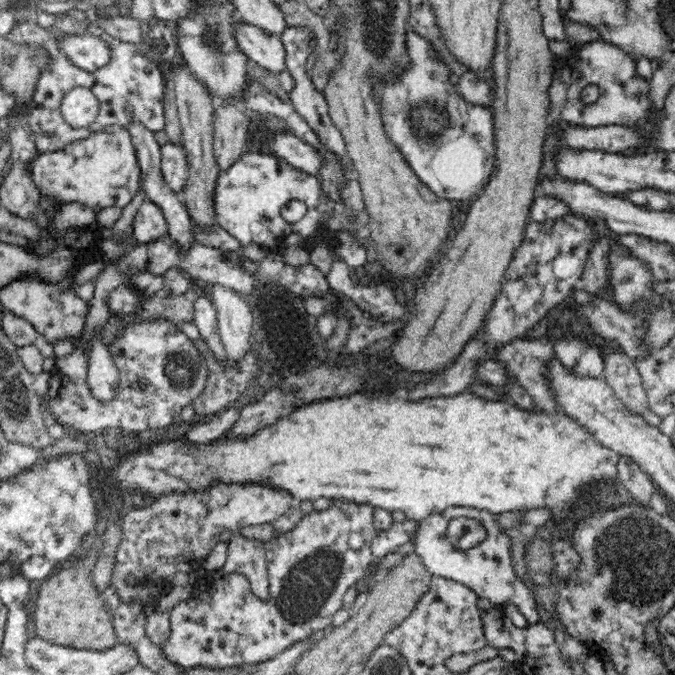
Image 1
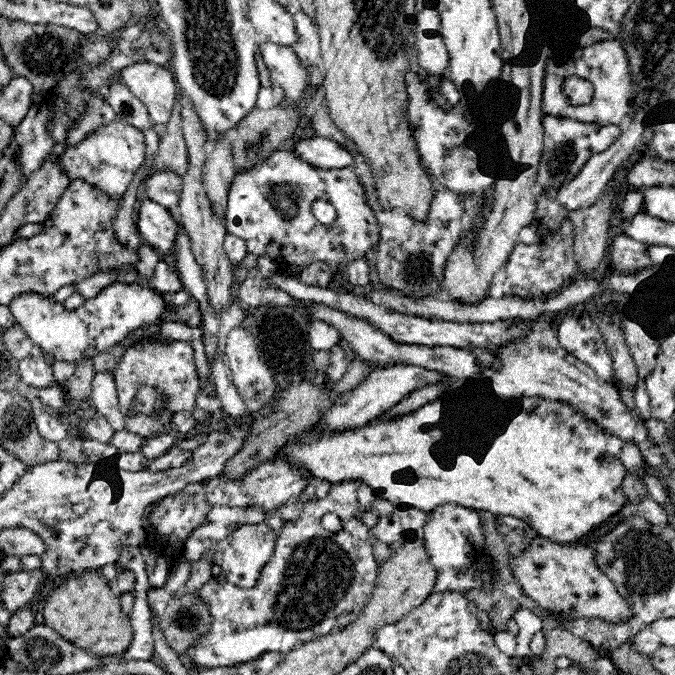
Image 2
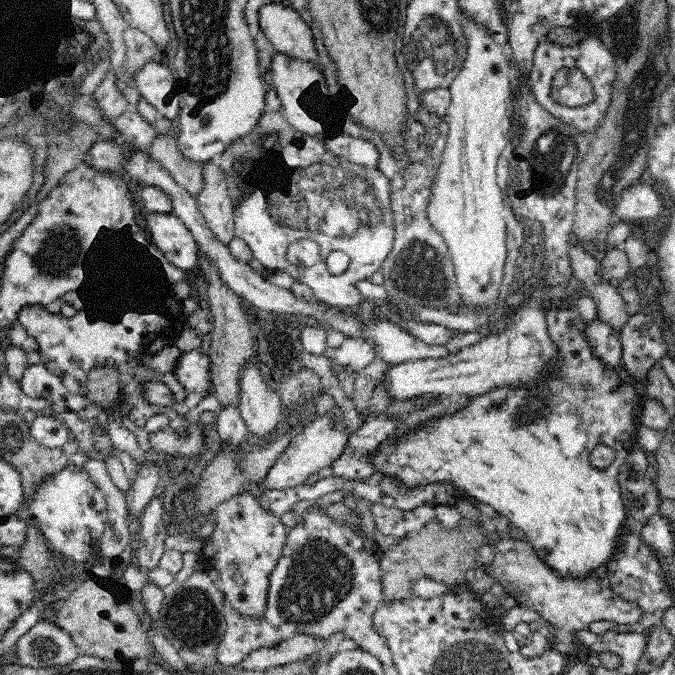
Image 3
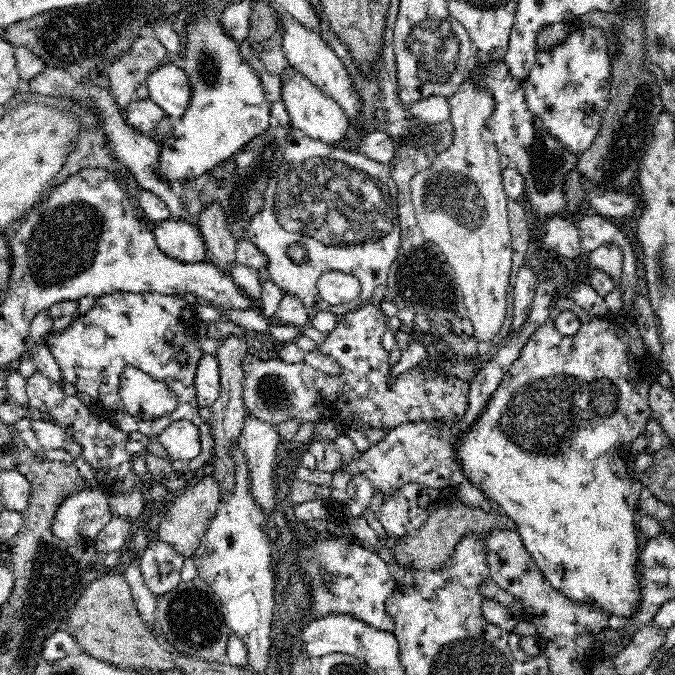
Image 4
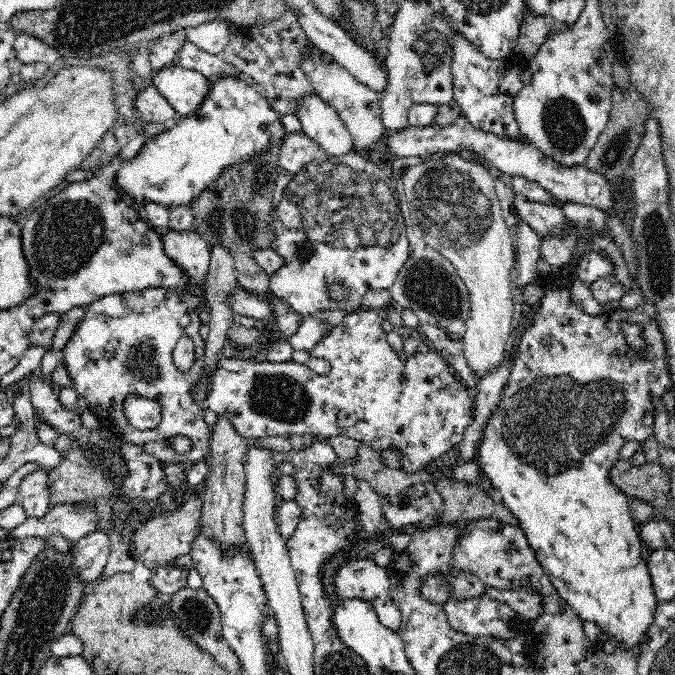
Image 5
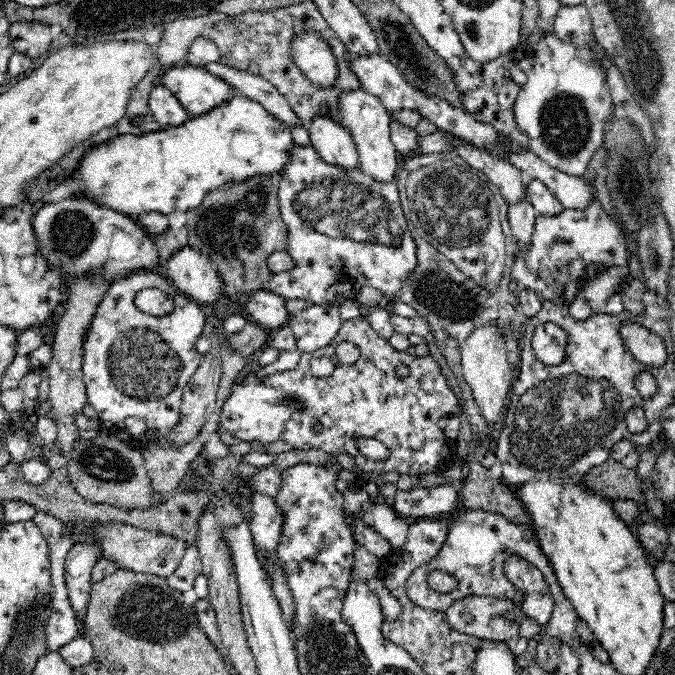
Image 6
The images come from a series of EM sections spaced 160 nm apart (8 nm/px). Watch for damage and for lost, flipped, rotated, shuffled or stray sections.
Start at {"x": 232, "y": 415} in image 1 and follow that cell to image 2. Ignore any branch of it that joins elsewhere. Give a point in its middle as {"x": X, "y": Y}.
{"x": 178, "y": 455}

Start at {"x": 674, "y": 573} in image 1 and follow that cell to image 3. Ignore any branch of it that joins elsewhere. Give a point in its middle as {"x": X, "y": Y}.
{"x": 635, "y": 574}

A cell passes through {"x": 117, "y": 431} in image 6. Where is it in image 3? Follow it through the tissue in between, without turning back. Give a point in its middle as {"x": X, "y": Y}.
{"x": 135, "y": 322}

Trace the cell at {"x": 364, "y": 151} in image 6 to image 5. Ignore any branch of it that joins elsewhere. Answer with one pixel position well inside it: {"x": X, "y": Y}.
{"x": 360, "y": 108}

